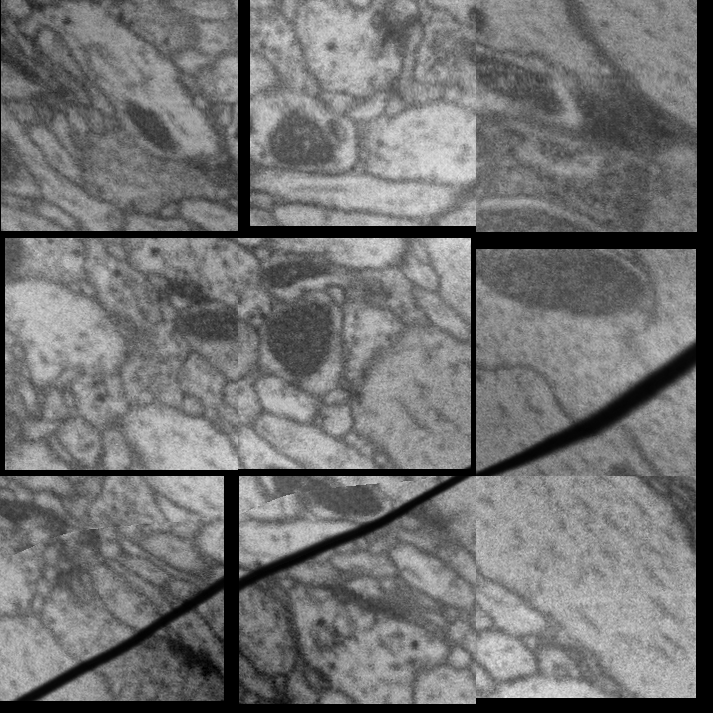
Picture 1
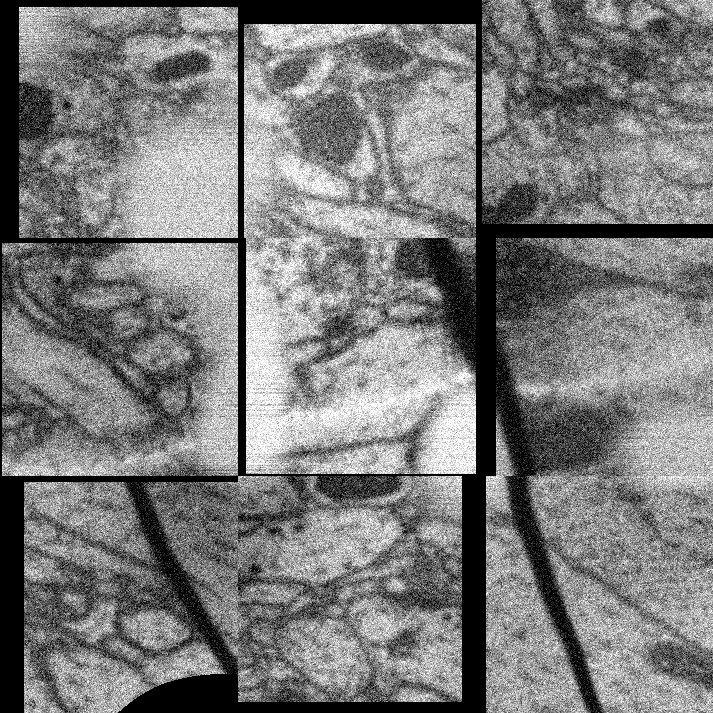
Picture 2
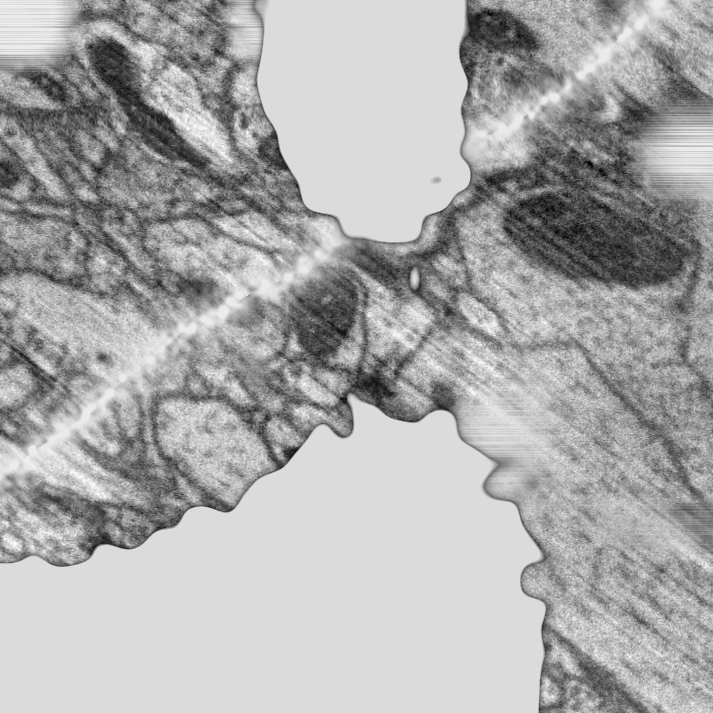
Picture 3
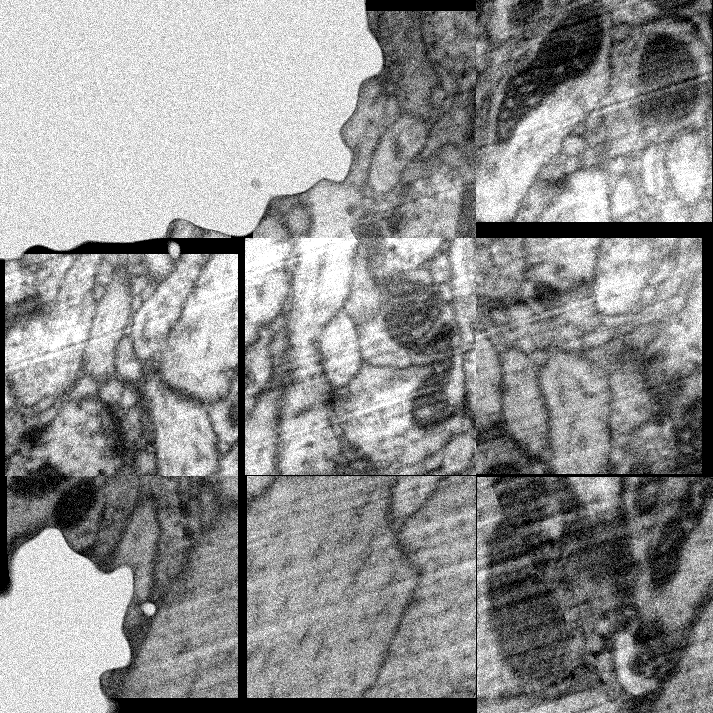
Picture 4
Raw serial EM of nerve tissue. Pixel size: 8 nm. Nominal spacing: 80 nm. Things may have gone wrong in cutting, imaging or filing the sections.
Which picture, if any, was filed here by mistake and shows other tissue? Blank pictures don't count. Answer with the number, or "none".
none

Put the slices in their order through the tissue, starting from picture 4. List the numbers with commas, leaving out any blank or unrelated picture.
4, 3, 1, 2

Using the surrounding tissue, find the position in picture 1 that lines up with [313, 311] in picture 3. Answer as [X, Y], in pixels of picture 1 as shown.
[294, 326]

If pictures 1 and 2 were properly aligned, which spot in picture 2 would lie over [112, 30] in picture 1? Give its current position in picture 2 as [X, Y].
[52, 340]

